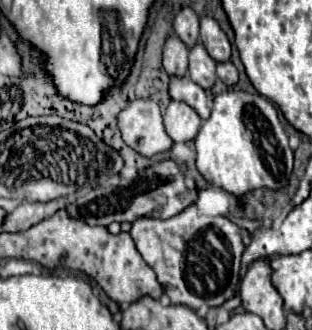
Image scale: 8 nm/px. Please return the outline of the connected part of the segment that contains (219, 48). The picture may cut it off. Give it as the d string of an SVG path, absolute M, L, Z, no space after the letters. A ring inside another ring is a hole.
M209 16L201 18L201 42L215 62L227 62L231 58L231 44L225 32Z

